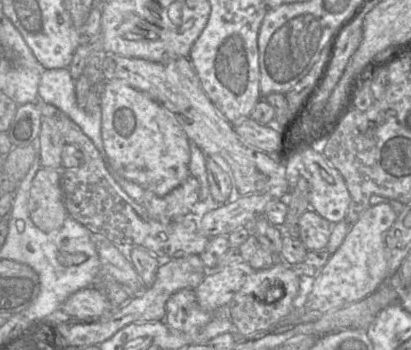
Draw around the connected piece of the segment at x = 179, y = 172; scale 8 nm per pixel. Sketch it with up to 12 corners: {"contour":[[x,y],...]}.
{"contour":[[122,80],[100,94],[107,167],[163,197],[189,177],[175,116]]}

